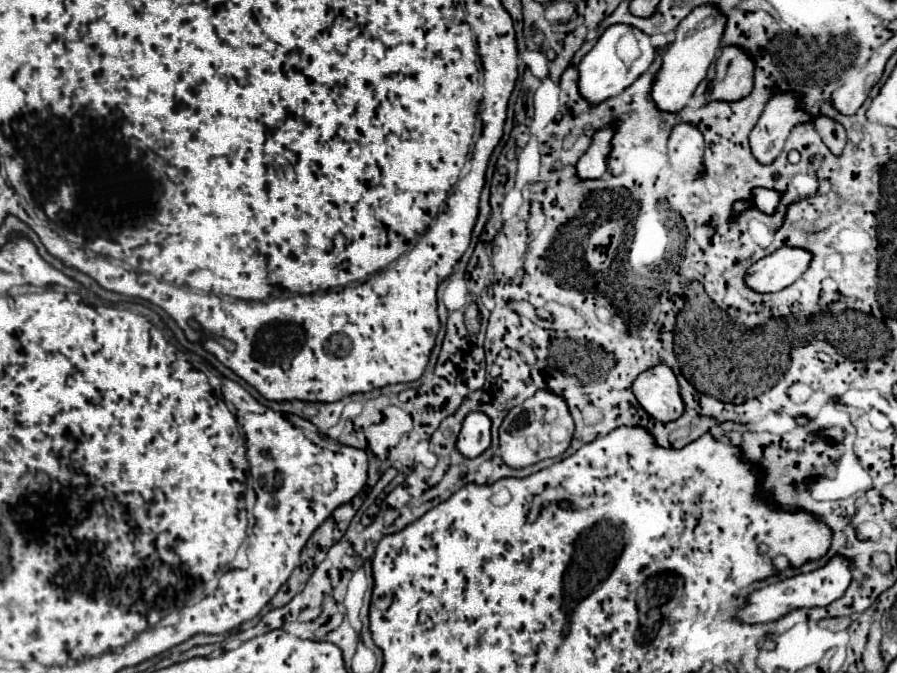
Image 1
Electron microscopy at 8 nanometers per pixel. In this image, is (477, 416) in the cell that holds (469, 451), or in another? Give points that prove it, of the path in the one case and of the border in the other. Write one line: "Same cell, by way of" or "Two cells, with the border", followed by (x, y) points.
Same cell, by way of (470, 434)

